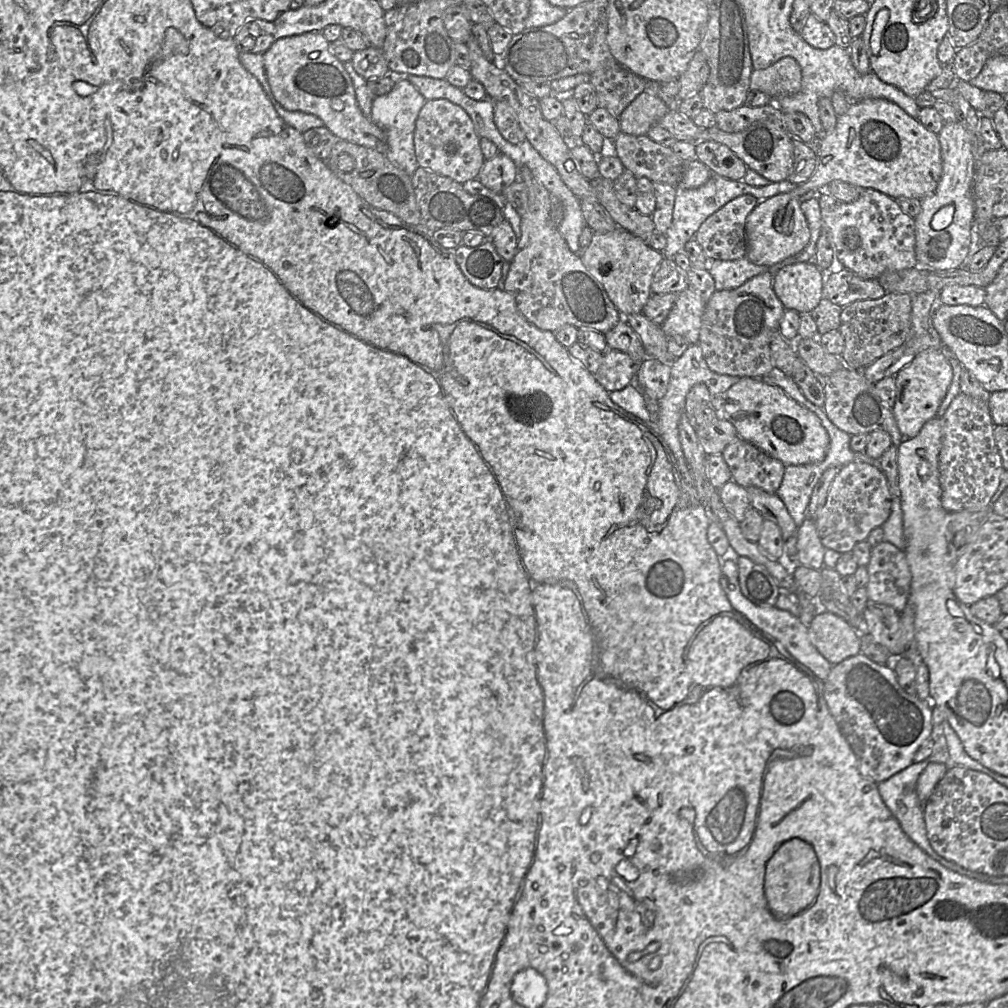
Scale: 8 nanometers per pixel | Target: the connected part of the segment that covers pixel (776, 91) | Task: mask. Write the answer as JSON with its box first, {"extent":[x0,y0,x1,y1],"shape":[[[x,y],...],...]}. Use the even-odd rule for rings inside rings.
{"extent":[750,56,801,99],"shape":[[[786,56],[765,69],[754,69],[750,77],[750,90],[765,92],[776,99],[799,92],[801,81],[800,65],[793,57]]]}

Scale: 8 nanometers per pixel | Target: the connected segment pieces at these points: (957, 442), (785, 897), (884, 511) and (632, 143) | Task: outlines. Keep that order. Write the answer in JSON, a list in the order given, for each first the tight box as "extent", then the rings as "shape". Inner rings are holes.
[{"extent":[938,392,1005,512],"shape":[[[961,392],[949,405],[941,422],[942,446],[938,459],[943,508],[948,512],[989,509],[1005,469],[994,438],[995,424],[988,403]]]},{"extent":[763,838,820,919],"shape":[[[792,838],[783,842],[766,864],[763,890],[768,908],[778,919],[787,919],[808,908],[816,899],[820,885],[820,865],[811,843]]]},{"extent":[816,462,893,554],"shape":[[[851,462],[841,468],[834,478],[826,498],[826,502],[816,515],[816,529],[821,543],[825,548],[840,554],[851,552],[854,546],[867,539],[869,533],[881,527],[891,513],[893,491],[885,473],[879,464]]]},{"extent":[609,132,687,187],"shape":[[[620,132],[609,149],[621,160],[626,171],[637,178],[646,177],[677,187],[687,162],[671,147],[653,141],[646,135],[635,136]]]}]

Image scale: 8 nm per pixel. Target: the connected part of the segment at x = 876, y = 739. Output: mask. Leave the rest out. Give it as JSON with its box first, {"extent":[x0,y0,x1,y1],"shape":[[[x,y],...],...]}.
{"extent":[823,653,931,783],"shape":[[[859,653],[832,666],[823,685],[823,695],[829,712],[854,751],[860,773],[875,783],[880,783],[910,766],[918,748],[931,736],[931,701],[924,701],[916,695],[906,693],[899,685],[891,664],[877,664]]]}

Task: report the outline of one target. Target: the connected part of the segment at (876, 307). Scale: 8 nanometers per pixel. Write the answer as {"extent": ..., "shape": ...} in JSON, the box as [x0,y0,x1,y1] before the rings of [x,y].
{"extent":[839,293,912,370],"shape":[[[886,293],[878,299],[855,301],[842,308],[839,331],[844,339],[843,363],[862,370],[888,352],[898,348],[910,336],[912,295]]]}

